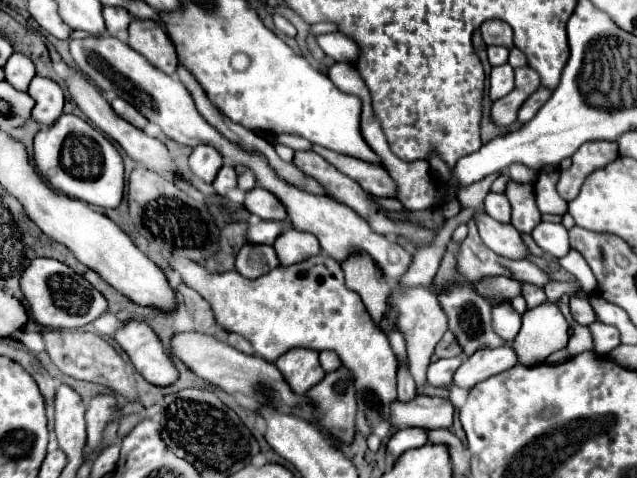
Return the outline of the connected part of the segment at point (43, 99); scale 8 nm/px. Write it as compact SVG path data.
M33 77L27 93L35 101L35 107L31 109L31 119L41 125L53 125L63 109L61 87L47 77Z

